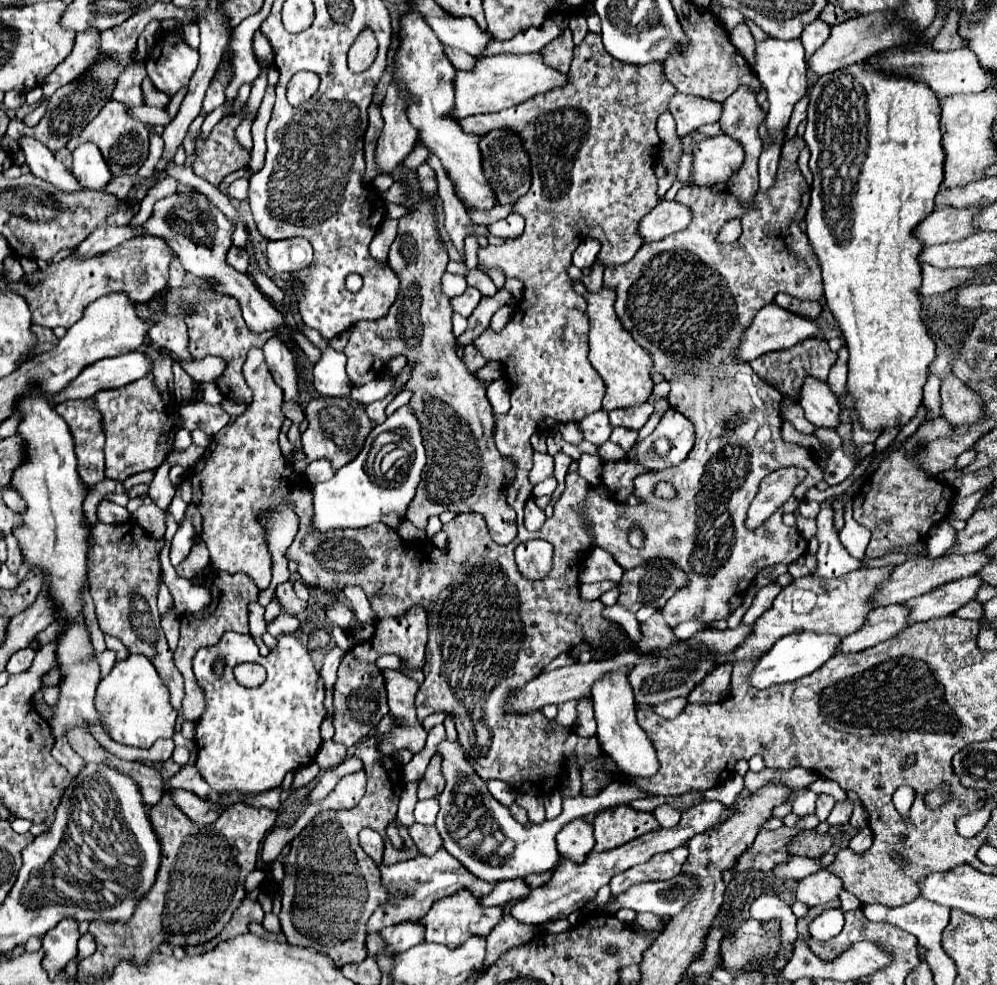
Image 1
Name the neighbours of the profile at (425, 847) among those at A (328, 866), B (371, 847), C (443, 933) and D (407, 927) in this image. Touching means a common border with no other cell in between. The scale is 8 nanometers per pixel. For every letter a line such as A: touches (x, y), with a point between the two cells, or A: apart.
A: touches (415, 844)
B: touches (433, 853)
C: apart
D: apart

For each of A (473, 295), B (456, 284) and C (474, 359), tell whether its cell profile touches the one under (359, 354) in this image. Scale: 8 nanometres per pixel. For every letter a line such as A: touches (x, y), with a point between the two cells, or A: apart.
A: touches (451, 306)
B: touches (442, 288)
C: touches (466, 367)

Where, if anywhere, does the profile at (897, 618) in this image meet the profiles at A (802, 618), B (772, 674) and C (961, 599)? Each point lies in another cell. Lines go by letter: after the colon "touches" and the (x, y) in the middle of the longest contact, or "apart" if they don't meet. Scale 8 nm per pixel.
A: touches (864, 623)
B: touches (840, 644)
C: touches (910, 612)

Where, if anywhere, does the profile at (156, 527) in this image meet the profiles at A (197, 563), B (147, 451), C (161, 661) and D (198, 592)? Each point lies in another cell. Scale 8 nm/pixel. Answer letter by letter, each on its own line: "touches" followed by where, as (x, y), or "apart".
A: apart
B: apart
C: touches (145, 529)
D: touches (165, 523)

